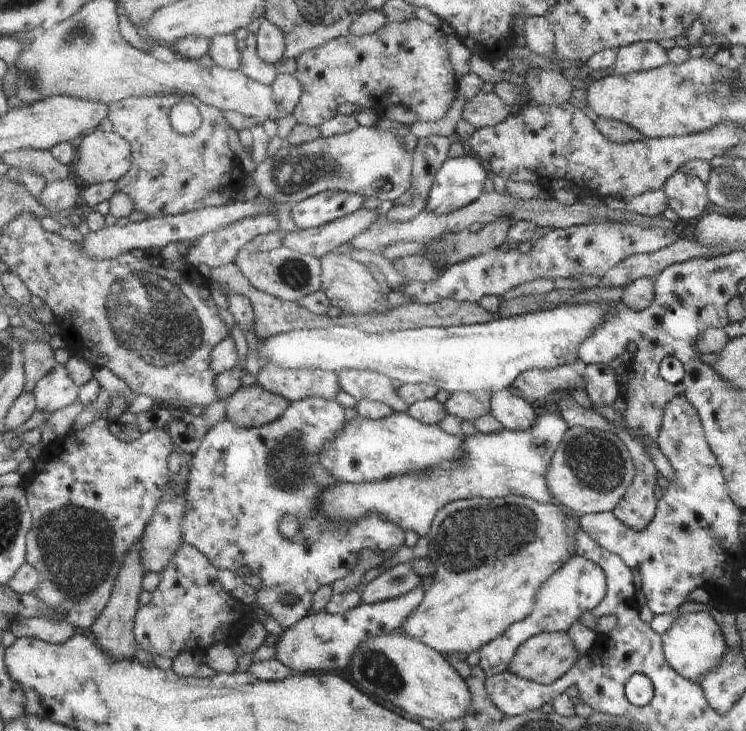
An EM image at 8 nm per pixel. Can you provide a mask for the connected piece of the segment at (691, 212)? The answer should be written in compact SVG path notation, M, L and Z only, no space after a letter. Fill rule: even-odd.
M678 169L667 178L661 189L667 199L667 206L679 219L685 222L697 220L705 212L707 191L699 178Z

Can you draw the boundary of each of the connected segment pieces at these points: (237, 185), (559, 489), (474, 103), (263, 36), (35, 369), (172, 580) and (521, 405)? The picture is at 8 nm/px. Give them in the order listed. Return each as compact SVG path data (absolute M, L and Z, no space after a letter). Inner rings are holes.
M163 95L157 97L133 97L128 98L122 101L114 102L110 105L108 119L112 123L113 130L126 138L132 148L132 170L130 174L126 174L121 180L117 181L117 193L128 194L133 200L136 210L144 212L147 217L166 217L169 215L178 215L185 214L186 212L193 212L196 210L203 210L204 208L209 207L220 207L226 204L233 202L233 197L236 194L243 193L243 188L247 185L247 175L241 160L235 155L235 152L231 150L231 146L229 146L229 142L227 141L226 128L231 128L230 124L226 121L226 118L222 116L223 110L216 108L215 106L211 106L211 104L205 104L203 100L197 100L195 104L199 106L199 112L201 112L201 116L203 116L203 124L201 124L201 128L195 132L195 134L184 135L179 134L173 125L171 124L171 110L173 110L173 106L175 104L179 104L181 102L181 97L178 95Z
M568 427L554 450L545 479L555 502L580 516L613 510L631 484L633 475L633 460L614 434L605 430Z
M481 93L471 97L463 110L463 120L471 122L477 129L495 126L511 114L497 93Z
M265 17L260 20L260 23L257 33L257 54L260 54L265 62L277 64L283 60L286 53L286 35L281 28Z
M25 341L23 342L23 362L26 368L26 377L29 382L39 382L47 374L57 368L57 358L54 350L48 343Z
M185 543L162 572L151 602L137 611L133 632L138 645L153 658L163 656L175 660L182 652L206 652L218 644L233 645L255 620L252 608L225 590L218 568L207 555Z
M509 387L491 394L491 414L507 430L527 430L535 422L537 408L517 397Z

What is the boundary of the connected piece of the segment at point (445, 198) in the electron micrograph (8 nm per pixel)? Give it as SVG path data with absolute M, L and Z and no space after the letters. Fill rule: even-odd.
M473 156L450 158L435 176L427 208L437 214L449 214L477 202L485 192L487 170Z

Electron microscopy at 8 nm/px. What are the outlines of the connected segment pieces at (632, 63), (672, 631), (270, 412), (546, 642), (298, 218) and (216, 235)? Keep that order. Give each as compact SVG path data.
M634 42L616 49L613 73L627 75L667 64L667 54L657 42Z
M707 611L681 614L666 632L659 636L659 645L670 668L695 684L699 684L699 678L703 678L707 670L715 670L715 666L719 666L723 654L727 654L728 649L719 626Z
M259 384L242 386L225 400L226 418L243 427L259 427L283 416L291 402Z
M567 630L543 633L523 642L505 672L513 673L515 676L523 678L523 680L548 685L561 678L577 662L577 658L579 658L579 651L573 646Z
M345 191L313 195L292 205L292 216L299 229L314 229L361 210L366 196Z
M268 214L251 216L217 232L207 232L188 245L186 260L199 267L205 264L211 270L233 262L246 244L257 237L282 230L281 222Z

